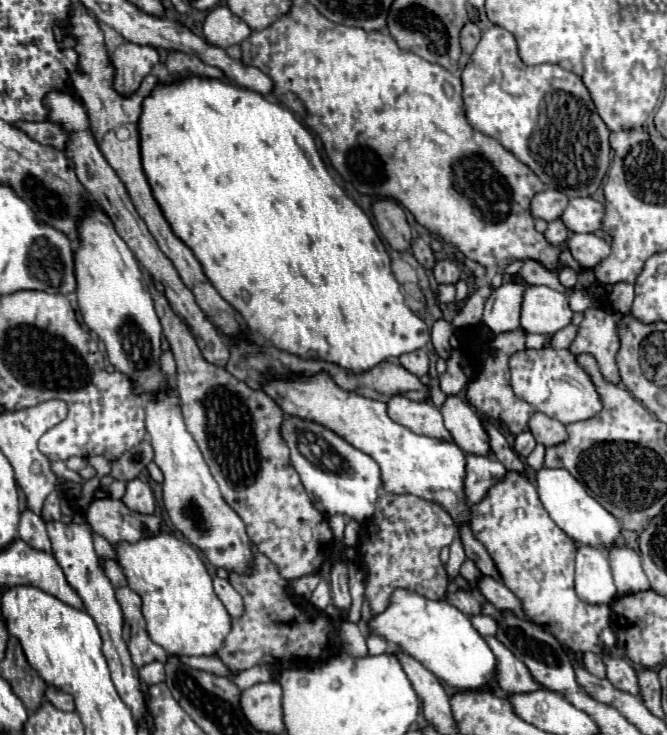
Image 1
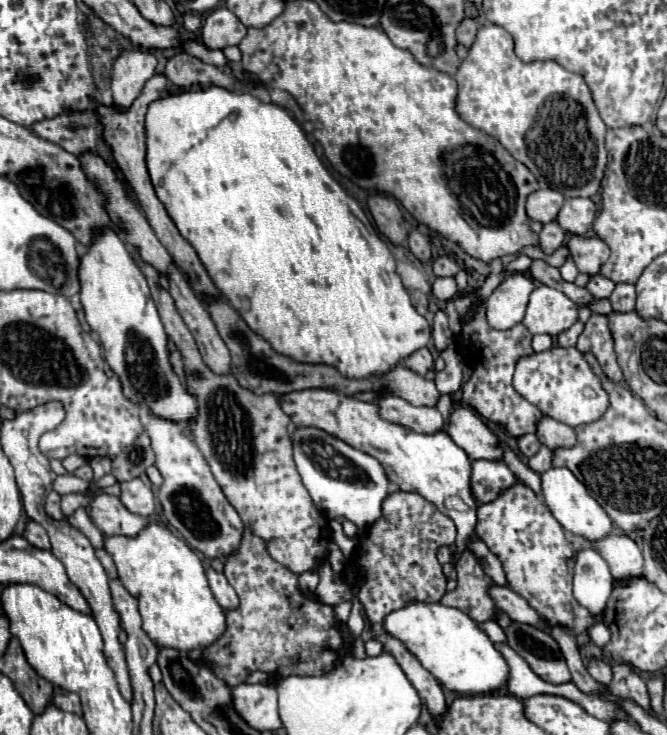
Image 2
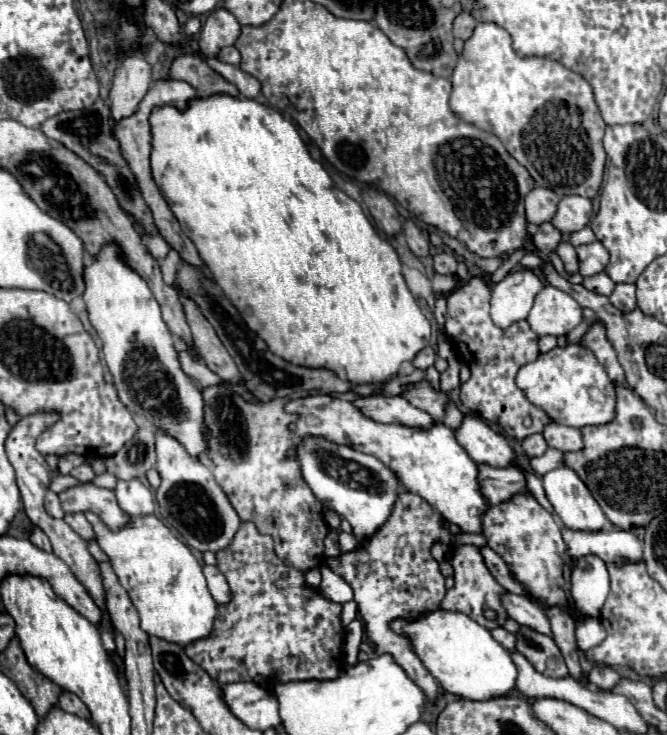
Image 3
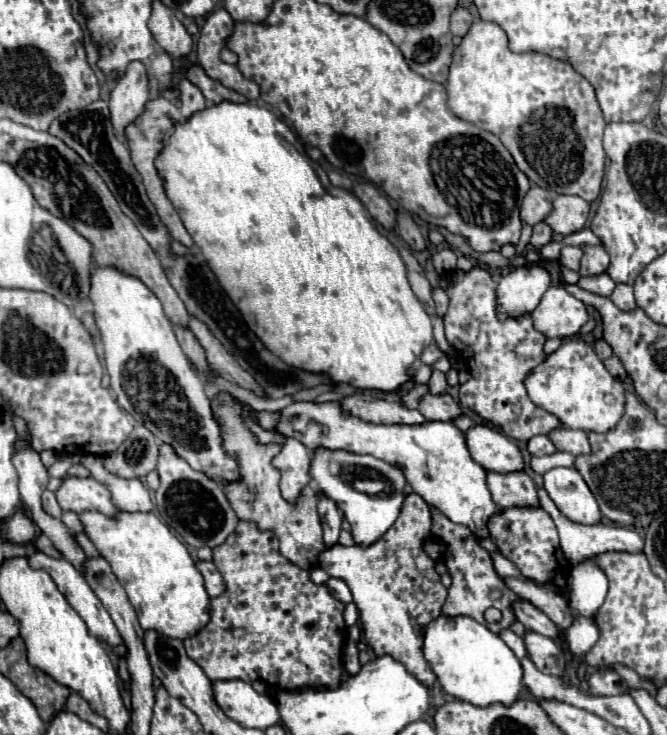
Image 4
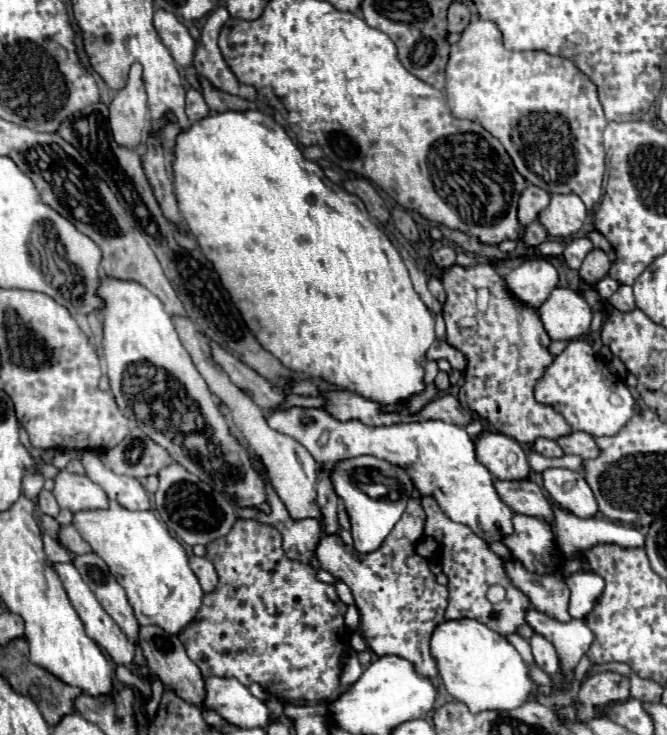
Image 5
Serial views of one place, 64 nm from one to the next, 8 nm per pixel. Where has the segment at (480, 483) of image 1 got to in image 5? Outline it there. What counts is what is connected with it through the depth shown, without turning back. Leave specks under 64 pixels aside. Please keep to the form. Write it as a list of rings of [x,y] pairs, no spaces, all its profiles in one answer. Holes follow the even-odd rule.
[[[494,478],[494,484],[496,484],[496,492],[500,492],[500,500],[504,500],[504,504],[508,504],[508,508],[512,508],[514,512],[536,516],[546,522],[554,520],[546,494],[530,478],[528,480],[496,480]]]

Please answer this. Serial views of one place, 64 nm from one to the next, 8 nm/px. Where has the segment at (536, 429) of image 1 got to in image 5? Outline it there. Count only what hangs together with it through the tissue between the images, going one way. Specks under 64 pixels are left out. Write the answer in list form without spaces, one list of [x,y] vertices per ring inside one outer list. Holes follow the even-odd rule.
[[[572,432],[568,436],[562,436],[556,440],[560,448],[564,448],[564,454],[576,454],[580,458],[596,458],[600,454],[600,448],[596,446],[594,438],[586,432]]]

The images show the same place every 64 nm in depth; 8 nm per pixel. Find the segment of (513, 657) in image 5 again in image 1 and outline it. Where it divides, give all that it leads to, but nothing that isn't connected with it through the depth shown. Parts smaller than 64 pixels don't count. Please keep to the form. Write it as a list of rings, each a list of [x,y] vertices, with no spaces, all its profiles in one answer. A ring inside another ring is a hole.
[[[396,588],[384,612],[368,622],[374,634],[396,644],[404,654],[416,658],[424,668],[456,690],[478,690],[494,676],[496,658],[470,618],[446,600],[428,600],[416,592]]]

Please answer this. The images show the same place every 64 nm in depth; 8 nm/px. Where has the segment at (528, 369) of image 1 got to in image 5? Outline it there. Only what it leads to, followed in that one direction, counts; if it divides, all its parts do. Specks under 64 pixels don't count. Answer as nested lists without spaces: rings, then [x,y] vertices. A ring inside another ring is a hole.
[[[570,340],[562,354],[554,356],[552,364],[544,370],[544,376],[534,388],[536,402],[554,408],[572,430],[582,430],[590,436],[614,436],[618,430],[638,412],[638,402],[632,398],[626,384],[614,376],[602,372],[602,360],[594,360],[594,350],[584,340]]]

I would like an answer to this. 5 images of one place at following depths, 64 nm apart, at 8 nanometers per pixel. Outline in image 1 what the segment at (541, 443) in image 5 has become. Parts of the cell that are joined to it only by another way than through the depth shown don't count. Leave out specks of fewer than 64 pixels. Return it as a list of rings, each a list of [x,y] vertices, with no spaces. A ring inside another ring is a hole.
[[[522,432],[522,434],[516,436],[514,450],[516,450],[518,456],[524,456],[526,458],[534,450],[534,446],[536,446],[536,440],[534,440],[534,436],[530,432]]]

